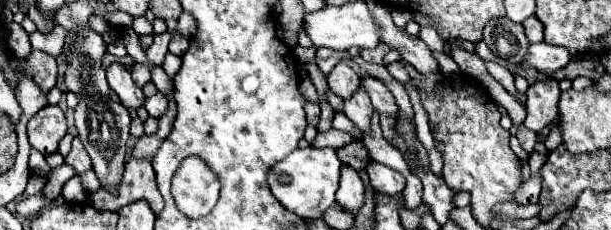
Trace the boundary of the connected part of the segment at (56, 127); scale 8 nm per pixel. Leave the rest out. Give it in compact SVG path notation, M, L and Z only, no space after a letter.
M48 105L40 109L28 123L28 139L34 149L42 155L52 155L58 151L60 139L68 133L64 111L58 105Z

